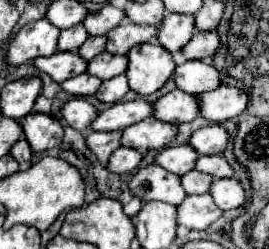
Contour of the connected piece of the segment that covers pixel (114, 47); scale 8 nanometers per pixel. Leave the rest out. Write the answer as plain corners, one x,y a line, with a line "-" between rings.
120,23
120,27
112,29
106,35
106,51
126,55
134,45
156,41
156,27
154,25
134,25
134,23

